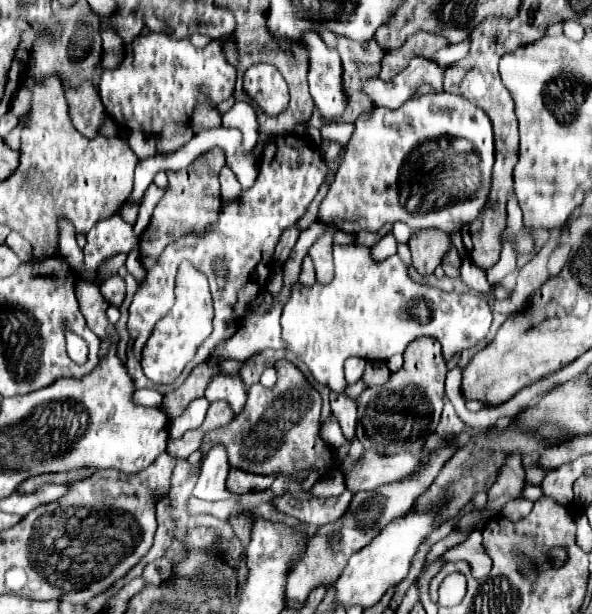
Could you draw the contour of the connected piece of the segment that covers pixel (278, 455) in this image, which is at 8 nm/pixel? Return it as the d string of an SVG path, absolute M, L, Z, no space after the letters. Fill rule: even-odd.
M289 361L275 363L277 383L267 389L261 383L253 385L253 403L245 403L241 419L233 419L225 431L211 431L203 439L203 453L211 445L223 443L229 451L231 467L241 467L259 475L295 475L299 471L317 471L327 475L337 465L333 451L321 439L321 395L309 385L301 371Z

